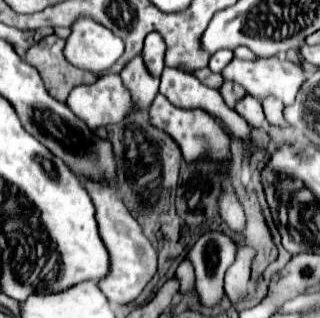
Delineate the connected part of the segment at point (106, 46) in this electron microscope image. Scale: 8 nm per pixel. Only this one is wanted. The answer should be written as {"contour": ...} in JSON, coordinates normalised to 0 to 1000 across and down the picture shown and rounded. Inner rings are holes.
{"contour":[[[244,50],[219,94],[225,101],[200,145],[200,182],[238,214],[313,233],[388,164],[388,132],[281,50]]]}

